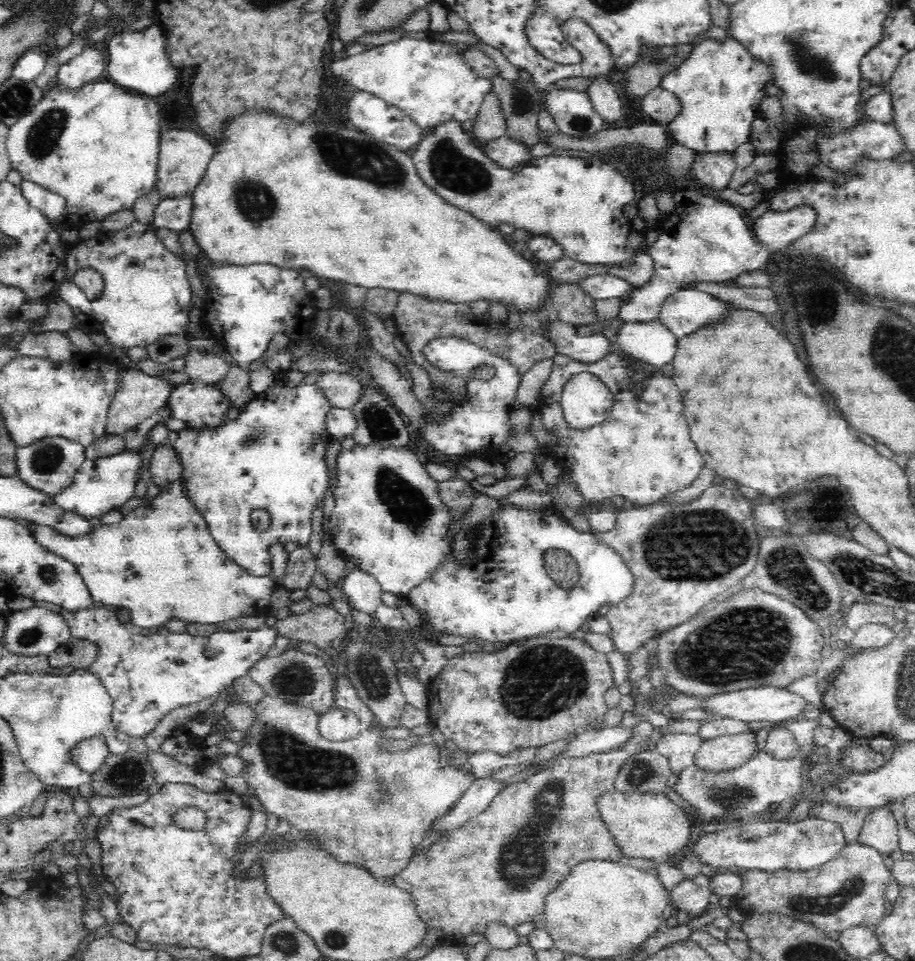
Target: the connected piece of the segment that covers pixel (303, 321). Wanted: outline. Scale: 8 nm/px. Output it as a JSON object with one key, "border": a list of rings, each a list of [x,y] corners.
{"border":[[[201,251],[197,257],[197,271],[209,282],[207,299],[202,310],[219,331],[217,341],[223,344],[233,361],[243,369],[248,369],[252,362],[264,356],[272,338],[278,332],[286,332],[289,340],[308,340],[319,349],[325,348],[324,338],[314,337],[315,314],[320,308],[316,306],[314,295],[304,289],[305,279],[300,276],[300,272],[270,264],[224,265],[222,268],[212,269],[214,261],[205,252]]]}

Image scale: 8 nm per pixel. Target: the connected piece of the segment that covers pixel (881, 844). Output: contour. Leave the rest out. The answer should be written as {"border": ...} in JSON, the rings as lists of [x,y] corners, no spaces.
{"border":[[[888,806],[871,809],[857,838],[858,843],[875,848],[879,853],[890,855],[899,850],[897,819]]]}

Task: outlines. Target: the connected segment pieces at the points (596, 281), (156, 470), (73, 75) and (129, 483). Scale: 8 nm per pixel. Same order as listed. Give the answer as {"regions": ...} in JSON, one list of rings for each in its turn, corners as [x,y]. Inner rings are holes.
{"regions":[[[[610,274],[586,276],[578,280],[578,283],[594,300],[618,298],[633,290],[633,286],[626,279]]],[[[161,443],[151,457],[150,472],[152,482],[160,489],[181,480],[183,466],[173,446]]],[[[85,46],[83,51],[60,66],[56,82],[52,85],[57,88],[76,90],[84,84],[93,83],[105,78],[106,53],[91,46]]],[[[125,450],[104,458],[85,458],[80,470],[75,474],[74,482],[55,494],[54,502],[60,508],[78,513],[88,520],[94,516],[101,517],[109,510],[119,510],[128,500],[134,498],[134,489],[140,480],[140,472],[142,458],[139,451]]]]}

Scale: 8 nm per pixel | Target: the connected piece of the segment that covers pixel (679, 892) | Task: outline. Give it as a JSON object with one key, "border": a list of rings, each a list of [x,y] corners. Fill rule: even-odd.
{"border":[[[686,878],[669,891],[670,903],[674,909],[682,909],[690,916],[699,917],[708,912],[711,890],[709,887],[700,886],[692,879]]]}

